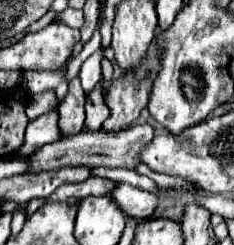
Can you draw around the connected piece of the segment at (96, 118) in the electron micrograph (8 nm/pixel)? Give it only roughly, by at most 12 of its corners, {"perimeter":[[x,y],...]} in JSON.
{"perimeter":[[100,80],[86,98],[85,126],[98,130],[110,115]]}

